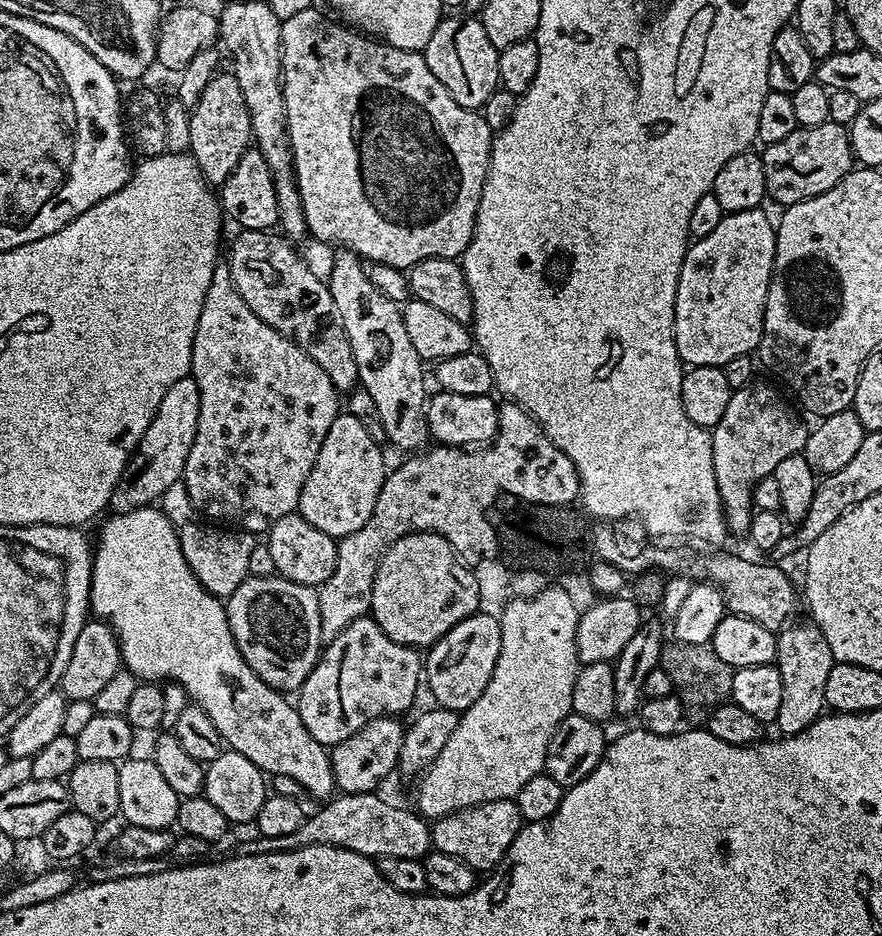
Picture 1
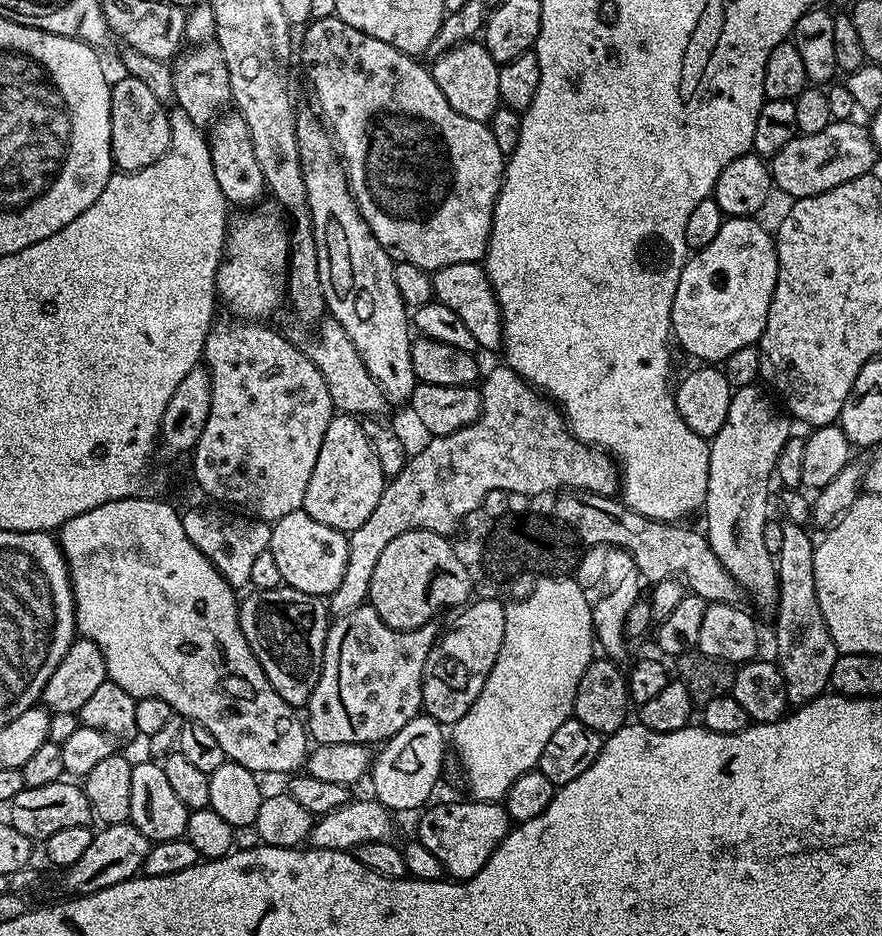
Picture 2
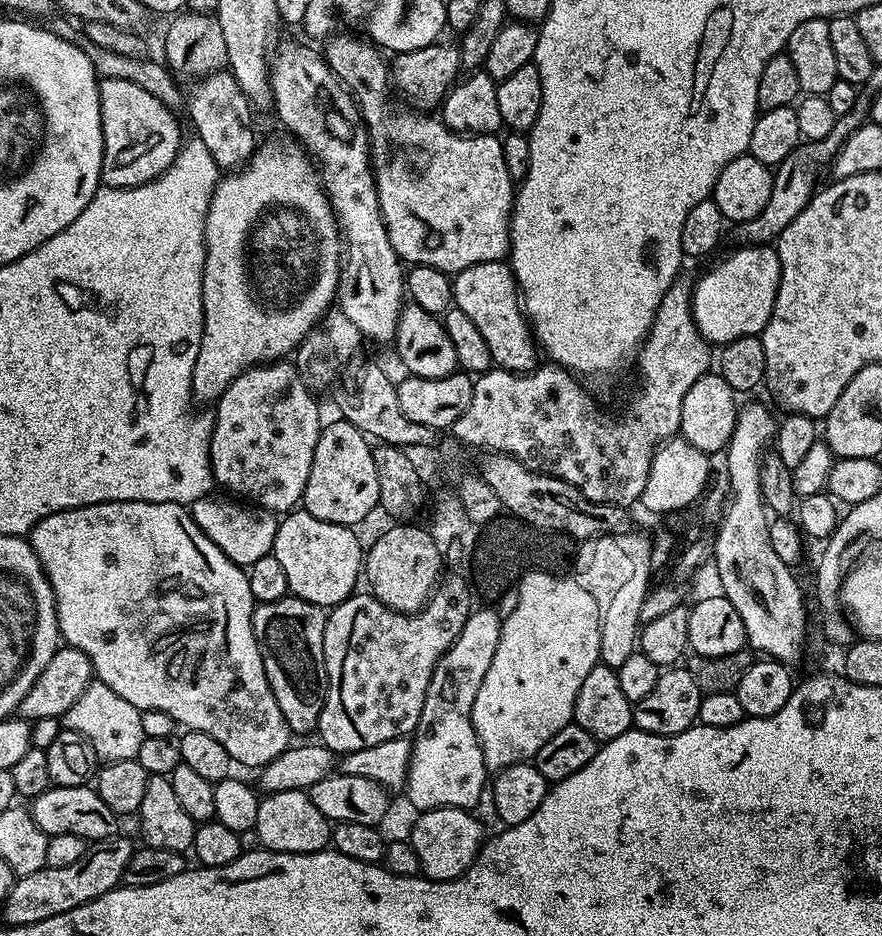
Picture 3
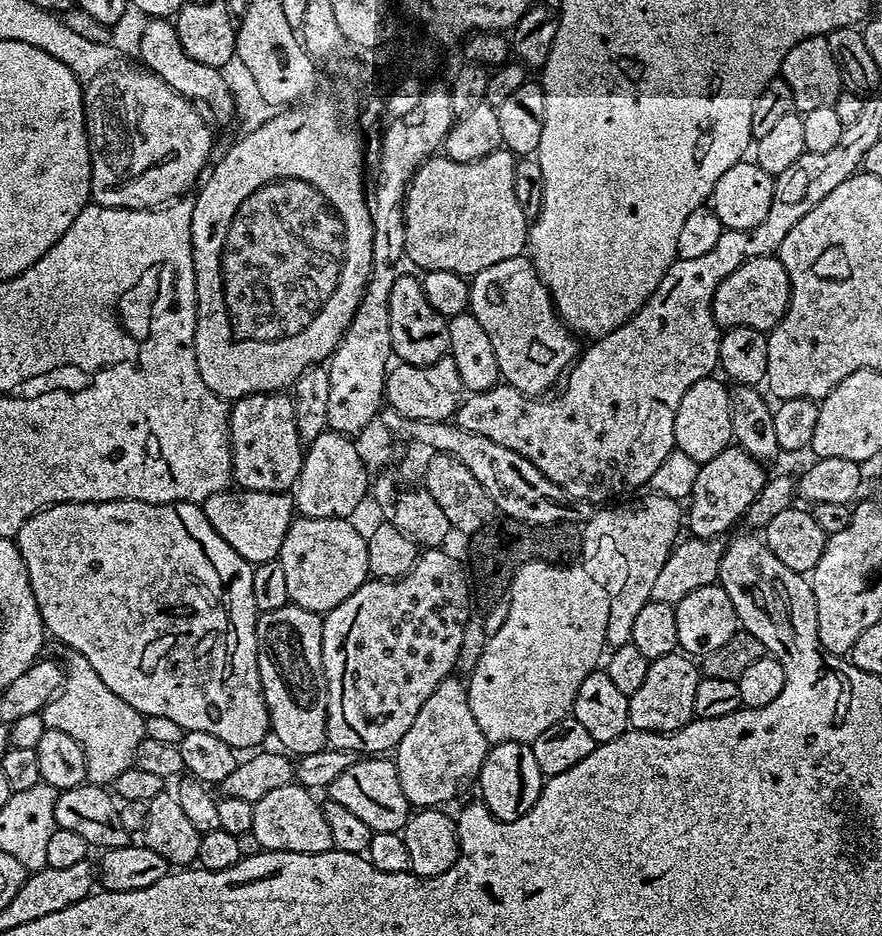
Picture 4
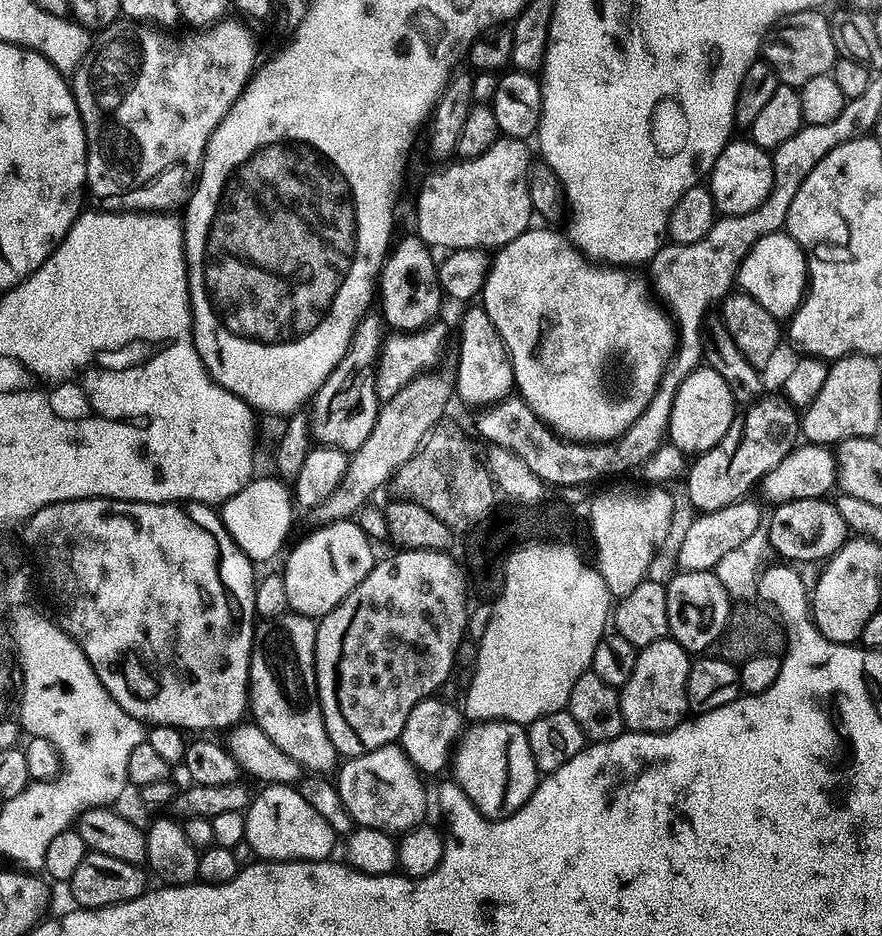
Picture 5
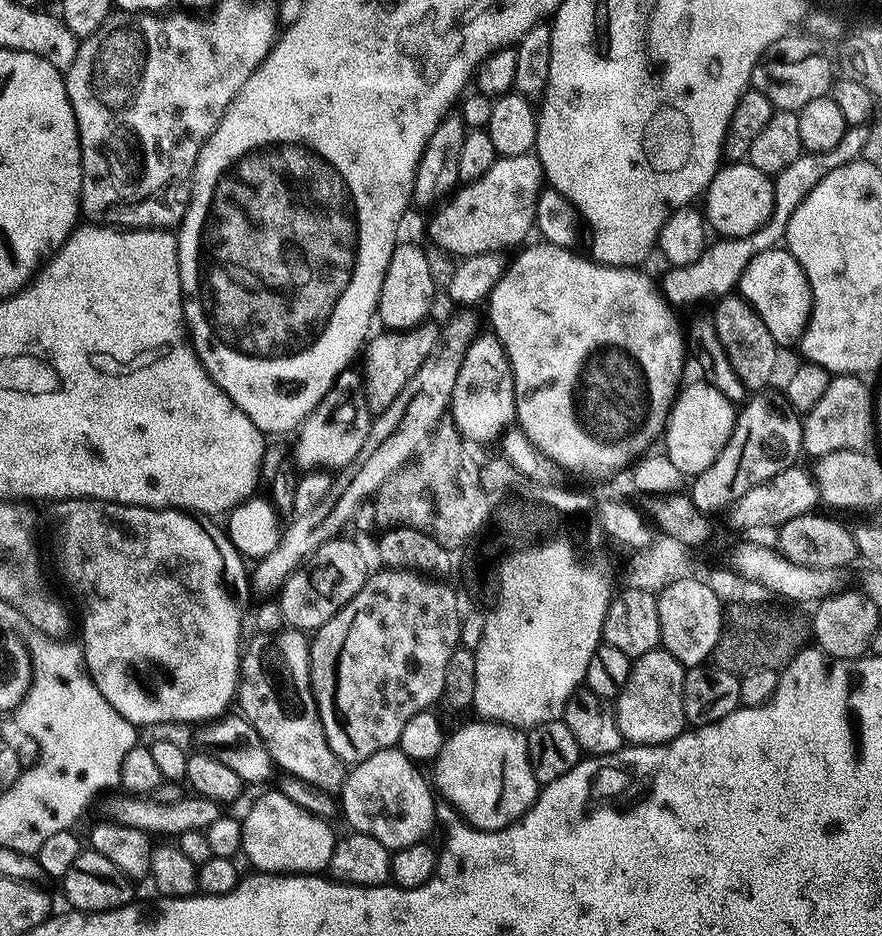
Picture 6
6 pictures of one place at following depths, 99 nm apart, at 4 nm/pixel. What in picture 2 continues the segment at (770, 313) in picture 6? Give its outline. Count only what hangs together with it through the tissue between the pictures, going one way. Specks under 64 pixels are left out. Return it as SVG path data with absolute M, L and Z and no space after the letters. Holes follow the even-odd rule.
M728 218L718 230L714 242L710 246L693 251L684 263L682 274L678 278L678 290L674 290L674 306L672 307L672 331L671 335L696 359L696 362L722 362L734 354L734 350L753 347L759 341L761 334L766 330L766 318L770 314L770 302L774 298L774 288L778 278L778 258L776 257L776 242L771 231L767 232L756 218Z

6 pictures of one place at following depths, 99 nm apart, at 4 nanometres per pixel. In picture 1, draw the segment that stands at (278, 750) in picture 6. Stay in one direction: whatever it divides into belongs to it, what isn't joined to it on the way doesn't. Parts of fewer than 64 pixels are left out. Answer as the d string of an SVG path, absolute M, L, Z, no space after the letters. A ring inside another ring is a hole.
M275 574L268 577L254 577L249 575L247 580L242 582L242 586L238 586L238 590L234 590L232 596L227 597L226 607L228 609L228 621L230 622L230 630L236 639L238 650L242 654L242 658L250 666L250 670L254 670L254 674L258 674L258 678L262 678L272 688L279 690L284 694L292 694L302 687L306 682L306 678L310 674L310 670L314 670L317 660L320 658L322 651L322 641L320 639L320 611L318 610L318 592L315 588L307 588L305 584L298 582L290 582L285 580L283 576Z

